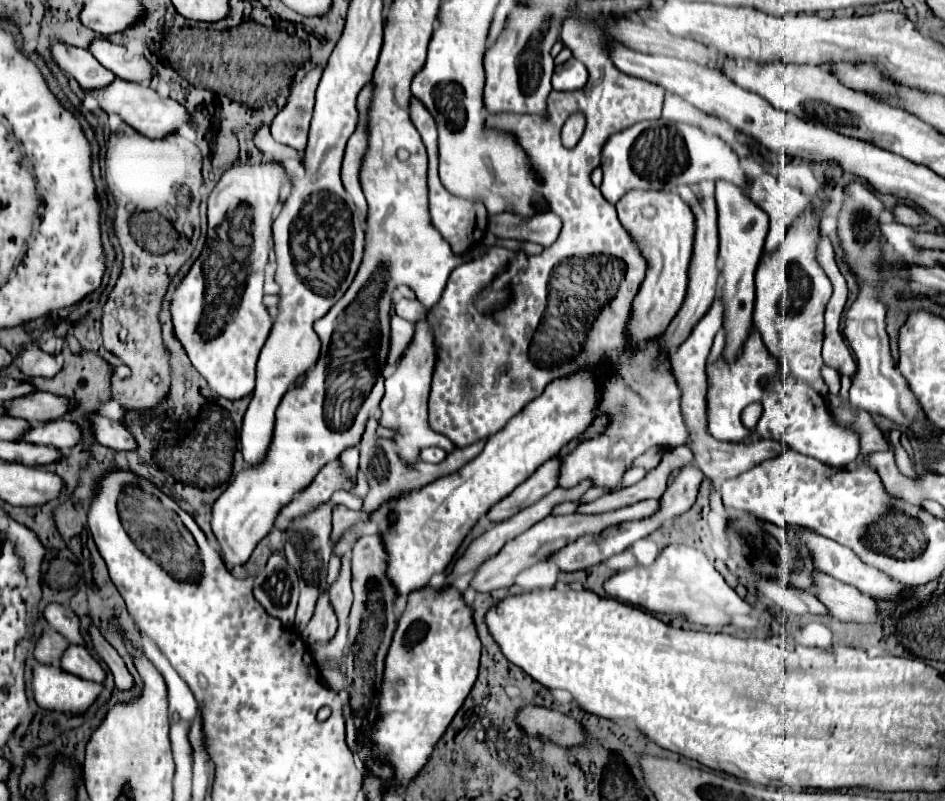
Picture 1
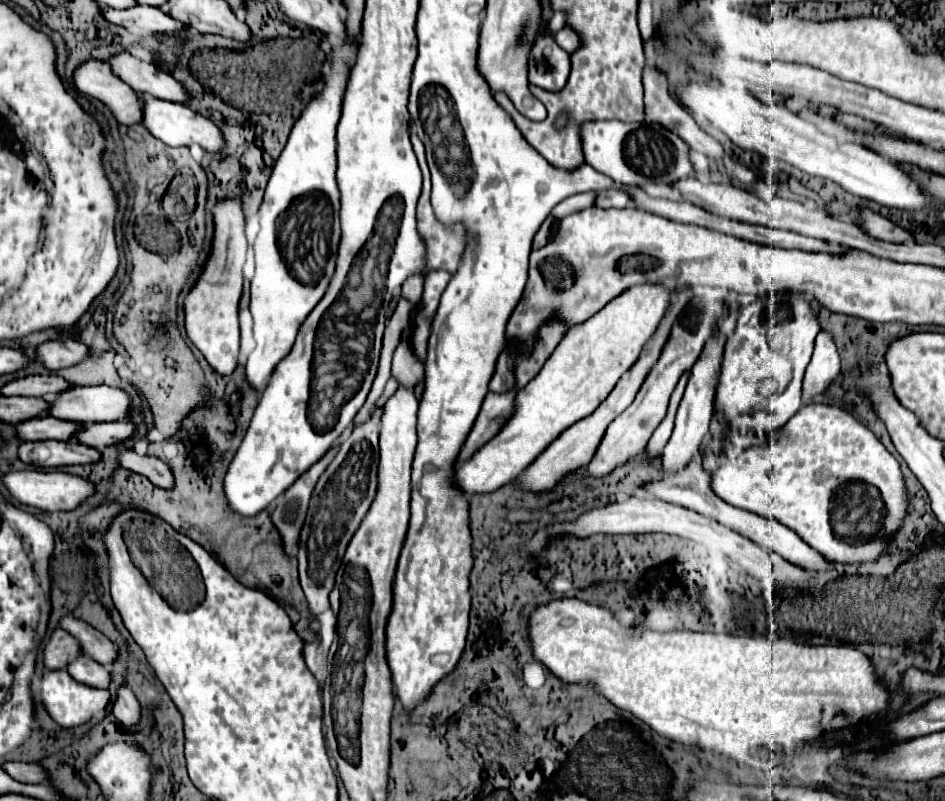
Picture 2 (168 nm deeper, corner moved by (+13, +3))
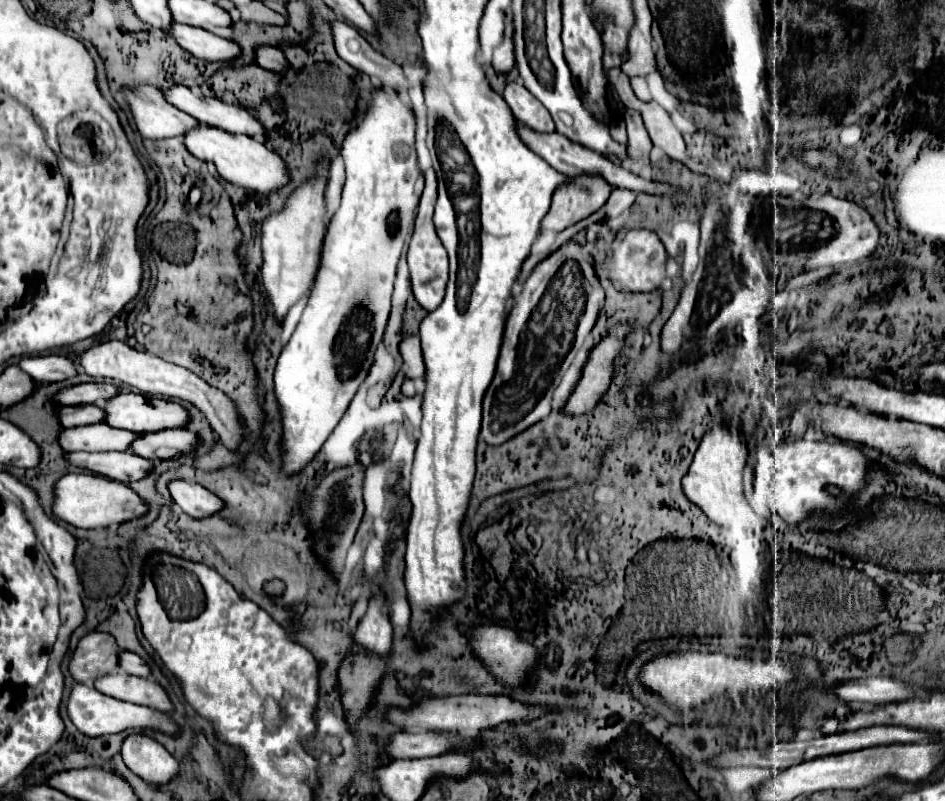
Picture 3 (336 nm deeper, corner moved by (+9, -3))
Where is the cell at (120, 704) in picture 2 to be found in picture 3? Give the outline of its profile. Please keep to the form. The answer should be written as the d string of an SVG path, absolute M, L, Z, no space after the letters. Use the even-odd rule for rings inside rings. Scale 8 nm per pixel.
M129 736L121 750L125 766L149 784L169 784L179 776L179 762L147 736Z

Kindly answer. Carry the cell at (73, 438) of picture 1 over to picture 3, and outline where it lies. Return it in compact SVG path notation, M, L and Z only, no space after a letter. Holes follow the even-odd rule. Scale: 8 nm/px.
M187 428L161 430L143 434L131 444L131 450L149 460L169 460L179 458L181 454L189 454L199 446L199 436Z

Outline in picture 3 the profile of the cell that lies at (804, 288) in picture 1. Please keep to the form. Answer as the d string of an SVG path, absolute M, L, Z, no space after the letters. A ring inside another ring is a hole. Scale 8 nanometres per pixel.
M715 428L715 432L707 432L703 438L695 460L683 478L683 490L691 502L695 502L713 522L717 524L731 524L739 520L749 520L755 528L765 528L767 520L757 516L745 496L743 496L743 468L745 468L745 454L749 454L747 444L739 440L739 436L731 436L731 428Z

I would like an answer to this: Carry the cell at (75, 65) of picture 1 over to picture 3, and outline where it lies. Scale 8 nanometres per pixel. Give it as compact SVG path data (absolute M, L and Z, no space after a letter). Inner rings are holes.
M135 86L125 92L137 128L147 140L185 136L201 122L165 100L165 94L153 86Z

